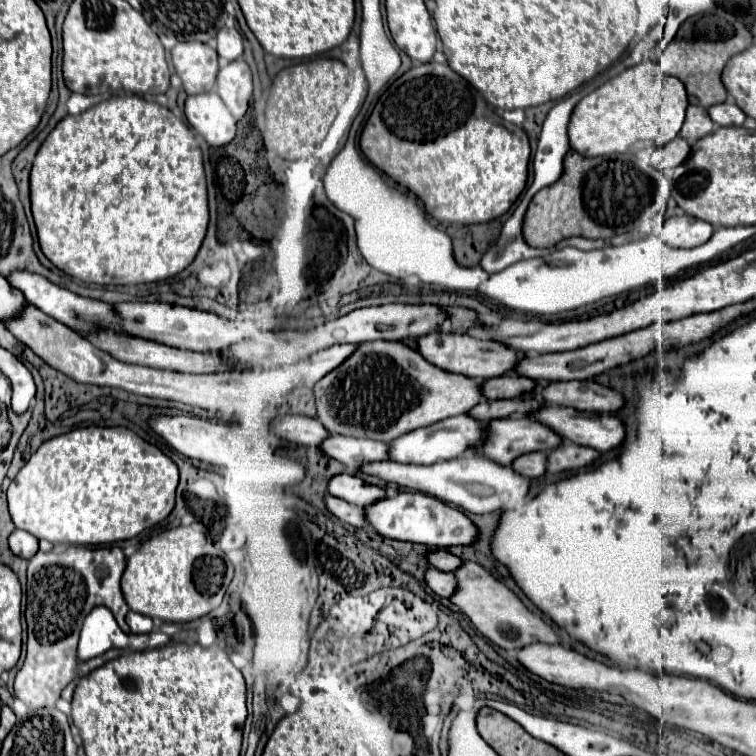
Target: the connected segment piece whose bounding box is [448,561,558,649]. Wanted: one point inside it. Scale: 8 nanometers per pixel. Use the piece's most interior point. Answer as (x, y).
(492, 608)

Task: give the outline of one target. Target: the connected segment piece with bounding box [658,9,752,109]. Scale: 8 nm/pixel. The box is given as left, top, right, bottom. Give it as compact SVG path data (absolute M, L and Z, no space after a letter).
M714 9L684 21L678 37L666 47L658 63L666 75L678 77L686 85L690 103L696 103L708 109L716 103L726 101L728 97L720 81L720 71L724 69L726 61L750 45L752 45L752 33L732 13L724 9Z

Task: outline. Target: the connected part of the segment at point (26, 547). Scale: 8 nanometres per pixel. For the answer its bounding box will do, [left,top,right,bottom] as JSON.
[10,529,38,559]

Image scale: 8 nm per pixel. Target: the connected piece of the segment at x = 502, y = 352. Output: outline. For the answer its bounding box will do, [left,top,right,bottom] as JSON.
[416,331,516,381]

